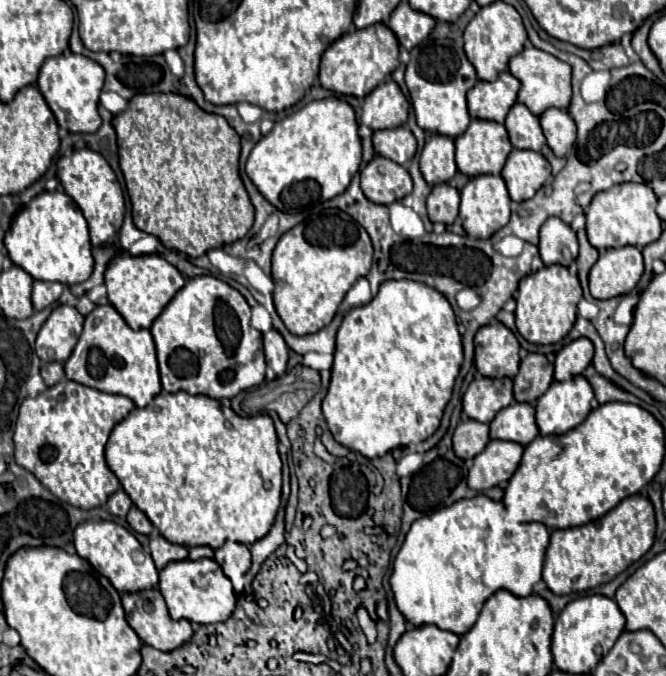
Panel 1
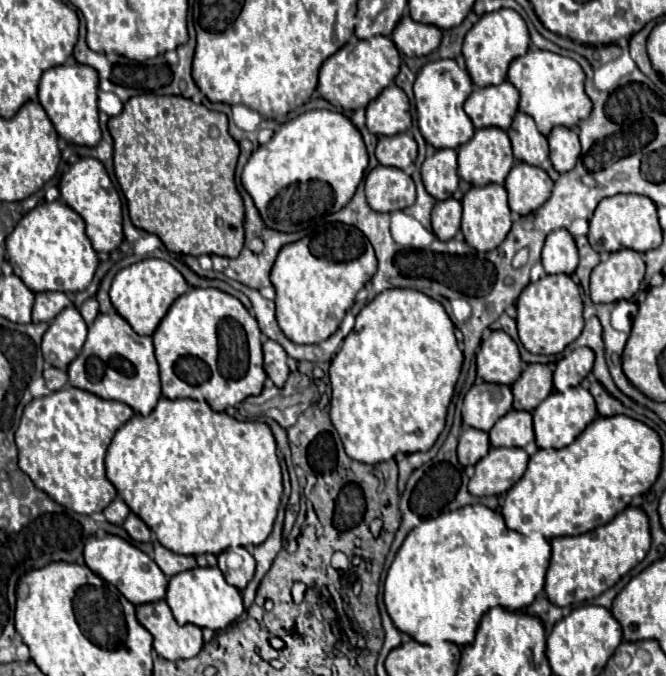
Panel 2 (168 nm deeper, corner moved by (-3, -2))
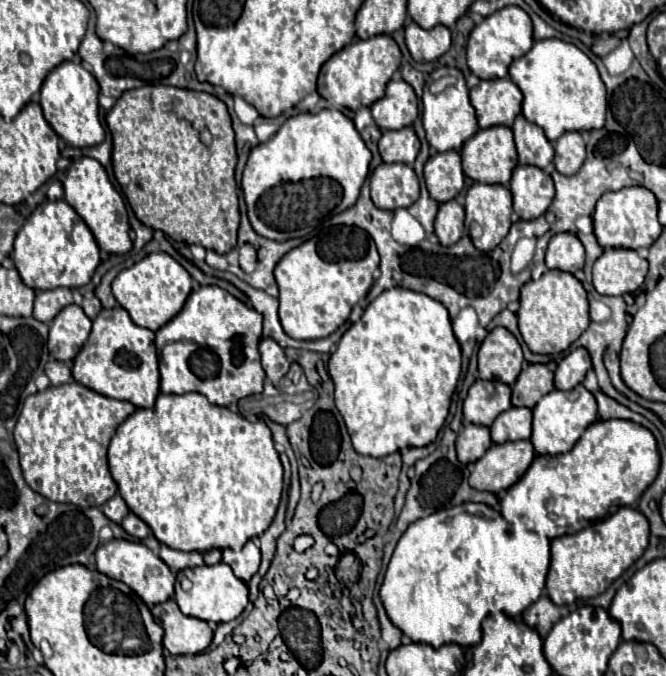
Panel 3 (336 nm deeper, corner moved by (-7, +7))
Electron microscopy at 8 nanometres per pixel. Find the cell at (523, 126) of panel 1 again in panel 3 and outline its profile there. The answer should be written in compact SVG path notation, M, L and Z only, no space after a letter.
M518 115L514 119L512 131L514 131L514 143L516 143L520 165L534 165L546 169L552 163L554 147L546 139L540 127L528 123L522 115Z

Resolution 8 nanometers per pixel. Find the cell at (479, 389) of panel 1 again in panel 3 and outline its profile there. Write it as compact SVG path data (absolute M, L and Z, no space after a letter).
M474 381L464 399L464 419L474 425L490 427L492 421L506 409L510 403L510 387L498 381Z

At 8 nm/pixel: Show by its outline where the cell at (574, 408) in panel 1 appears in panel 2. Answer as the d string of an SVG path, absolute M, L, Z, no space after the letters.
M576 386L568 392L552 392L540 406L532 412L534 416L534 434L538 448L564 448L574 442L574 438L598 416L596 402L586 388Z

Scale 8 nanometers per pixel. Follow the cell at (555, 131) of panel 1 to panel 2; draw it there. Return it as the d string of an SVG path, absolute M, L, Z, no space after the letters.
M556 126L548 134L550 142L550 160L558 172L568 172L574 168L580 156L580 140L578 132L566 126Z

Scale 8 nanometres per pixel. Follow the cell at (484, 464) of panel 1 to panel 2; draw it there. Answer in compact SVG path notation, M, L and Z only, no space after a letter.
M490 448L476 464L476 474L470 478L468 490L474 496L500 496L512 488L524 474L528 454L522 448Z

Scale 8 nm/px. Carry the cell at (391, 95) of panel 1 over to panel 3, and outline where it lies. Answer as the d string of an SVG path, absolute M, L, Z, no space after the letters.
M390 81L386 97L376 101L370 111L380 129L402 129L418 117L418 97L406 81Z

